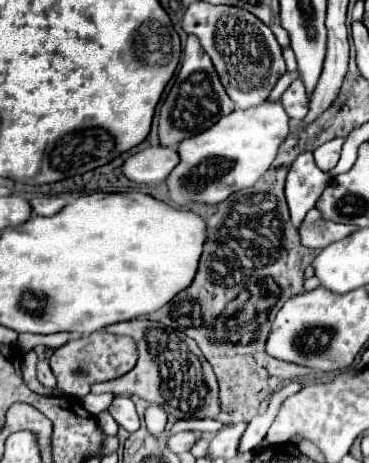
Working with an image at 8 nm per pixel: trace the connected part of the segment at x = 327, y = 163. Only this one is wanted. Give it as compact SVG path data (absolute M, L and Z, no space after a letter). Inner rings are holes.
M334 138L334 140L318 146L318 148L312 152L314 162L316 162L316 166L318 166L322 172L330 172L330 170L338 164L342 144L344 144L344 138Z

